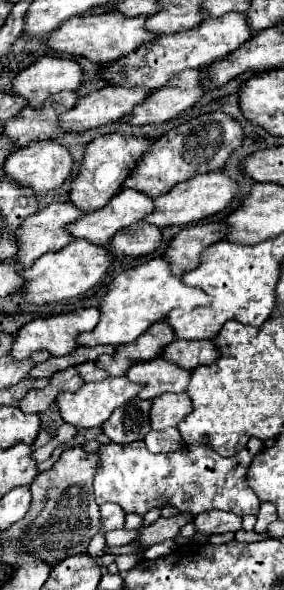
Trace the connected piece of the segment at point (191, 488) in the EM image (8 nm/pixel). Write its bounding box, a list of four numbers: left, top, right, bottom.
[94,438,262,516]

